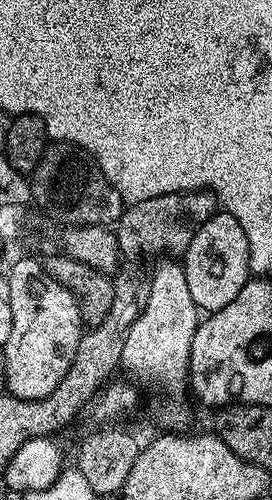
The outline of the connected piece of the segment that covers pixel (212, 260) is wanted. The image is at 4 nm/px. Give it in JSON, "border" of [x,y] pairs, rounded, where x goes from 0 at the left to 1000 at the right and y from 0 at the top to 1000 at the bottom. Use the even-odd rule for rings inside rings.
{"border":[[[827,420],[790,422],[787,434],[706,476],[706,484],[676,506],[676,534],[691,556],[691,580],[706,586],[706,604],[746,626],[768,628],[838,612],[868,588],[923,558],[919,510],[912,508],[912,476],[897,468],[882,444],[853,436],[853,428]]]}

